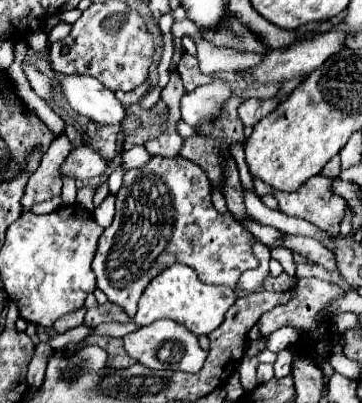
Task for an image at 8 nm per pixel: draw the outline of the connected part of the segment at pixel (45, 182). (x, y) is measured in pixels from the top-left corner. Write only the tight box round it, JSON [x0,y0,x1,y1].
[21,135,73,211]

